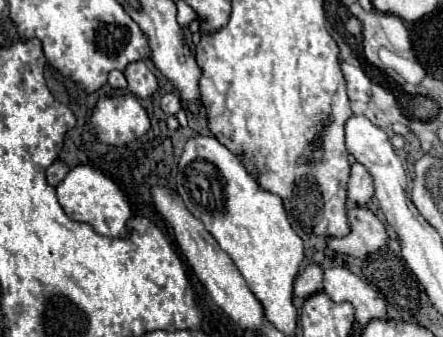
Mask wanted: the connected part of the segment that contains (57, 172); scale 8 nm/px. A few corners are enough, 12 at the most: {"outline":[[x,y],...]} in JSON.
{"outline":[[54,161],[46,171],[48,183],[56,185],[70,171],[66,163]]}

